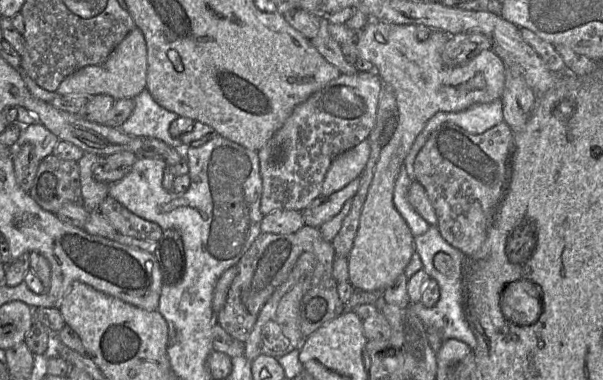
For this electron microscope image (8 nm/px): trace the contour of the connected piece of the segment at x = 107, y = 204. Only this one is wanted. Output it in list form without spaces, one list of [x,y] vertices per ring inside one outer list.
[[[107,196],[98,209],[120,234],[155,242],[162,237],[163,229],[158,224],[133,214],[111,196]]]

